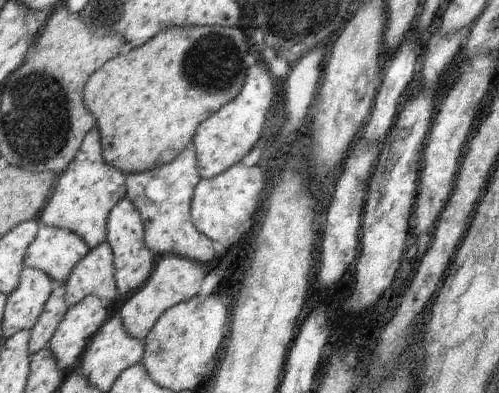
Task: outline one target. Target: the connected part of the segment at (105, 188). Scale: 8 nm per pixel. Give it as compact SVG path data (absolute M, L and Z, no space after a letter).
M95 124L93 130L87 134L78 156L75 156L74 163L65 173L60 174L55 194L51 196L39 220L55 228L67 228L79 234L89 248L97 248L99 244L108 242L108 220L111 212L127 197L126 176L105 161L101 132L98 124Z

